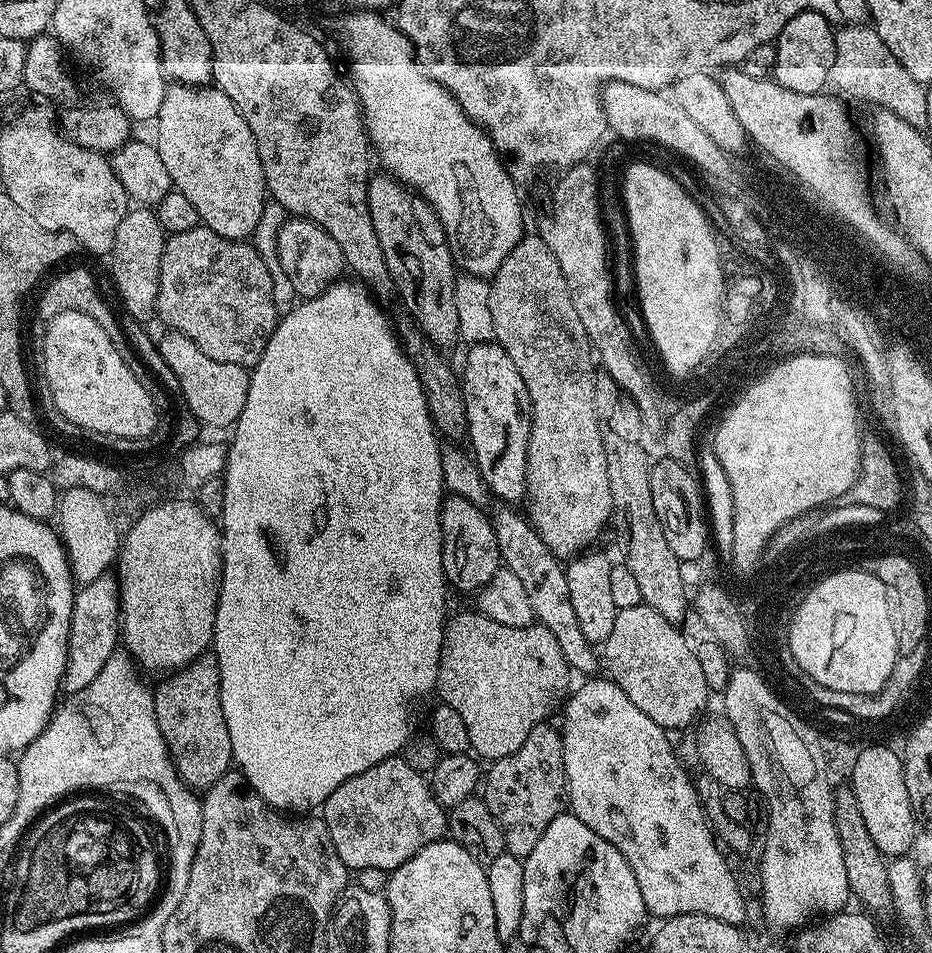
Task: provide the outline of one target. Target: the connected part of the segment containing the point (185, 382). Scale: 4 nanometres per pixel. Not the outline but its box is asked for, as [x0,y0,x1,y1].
[158,330,249,429]

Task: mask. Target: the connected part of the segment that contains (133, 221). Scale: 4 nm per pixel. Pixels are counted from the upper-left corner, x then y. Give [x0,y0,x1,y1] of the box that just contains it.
[110,207,165,322]

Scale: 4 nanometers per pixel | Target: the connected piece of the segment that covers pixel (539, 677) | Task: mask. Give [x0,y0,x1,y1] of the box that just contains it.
[436,610,570,761]

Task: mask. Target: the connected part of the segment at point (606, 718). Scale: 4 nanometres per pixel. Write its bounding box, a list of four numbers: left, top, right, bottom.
[562,678,748,925]

